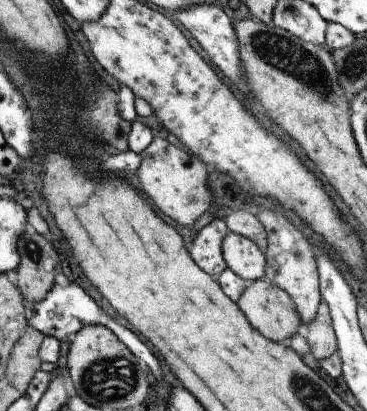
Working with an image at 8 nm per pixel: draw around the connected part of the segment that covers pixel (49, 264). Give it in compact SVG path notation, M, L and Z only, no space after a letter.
M27 223L26 230L17 240L20 264L17 270L17 287L25 301L38 302L59 280L55 275L61 271L61 261L53 251L53 245L37 235L35 228Z

